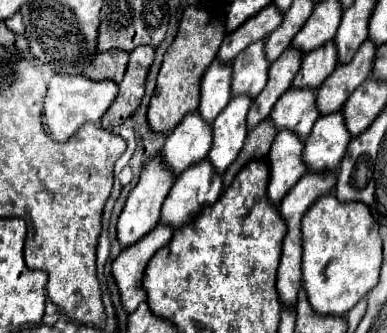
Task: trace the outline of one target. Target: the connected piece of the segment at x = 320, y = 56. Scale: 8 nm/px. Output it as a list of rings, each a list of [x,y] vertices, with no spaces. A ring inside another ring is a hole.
[[[327,42],[305,54],[301,70],[293,80],[293,88],[319,88],[323,80],[337,68],[337,46],[335,42]]]

